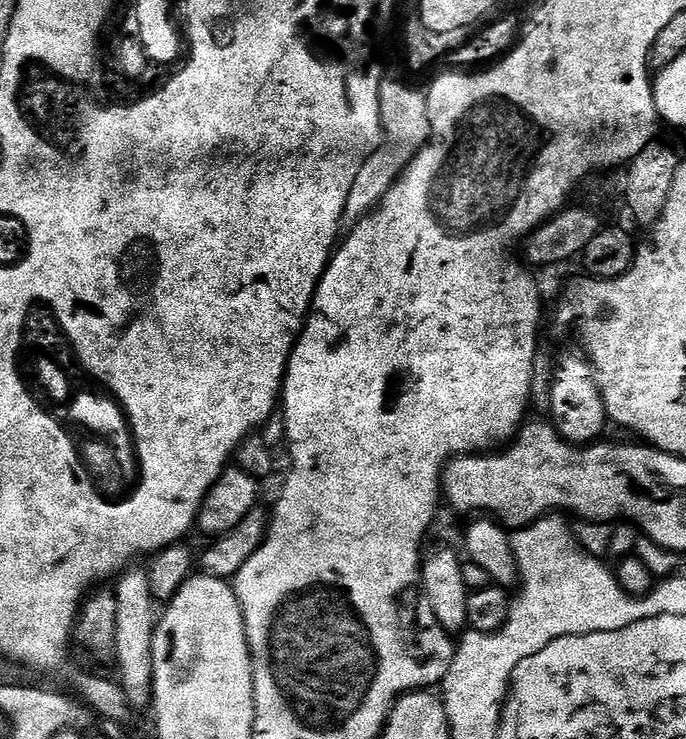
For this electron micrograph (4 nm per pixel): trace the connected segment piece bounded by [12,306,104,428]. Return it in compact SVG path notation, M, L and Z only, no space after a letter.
M33 306L24 311L12 368L16 368L16 380L20 380L24 396L28 396L28 400L36 404L36 412L48 416L56 428L68 428L68 408L88 404L88 392L96 392L96 384L104 384L101 376L88 368L76 340L72 340L72 332L68 332L64 320L60 320L60 312L47 306Z

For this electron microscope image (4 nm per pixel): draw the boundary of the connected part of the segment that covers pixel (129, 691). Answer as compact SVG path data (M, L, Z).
M143 567L135 568L125 571L114 585L118 606L118 630L114 634L114 657L116 656L116 668L120 671L120 677L118 677L120 689L126 694L128 705L133 710L140 710L140 708L147 709L152 703L154 634L158 619L158 601L150 590L150 578L147 571Z

